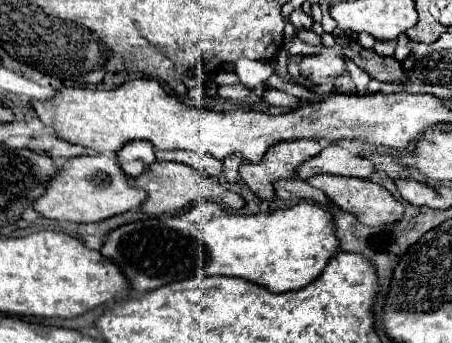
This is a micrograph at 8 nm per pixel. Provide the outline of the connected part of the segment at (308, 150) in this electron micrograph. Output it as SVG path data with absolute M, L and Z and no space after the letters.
M313 139L283 141L273 145L261 163L245 163L241 167L241 177L257 197L273 201L273 183L279 179L295 179L299 165L321 153L321 149L323 147Z

